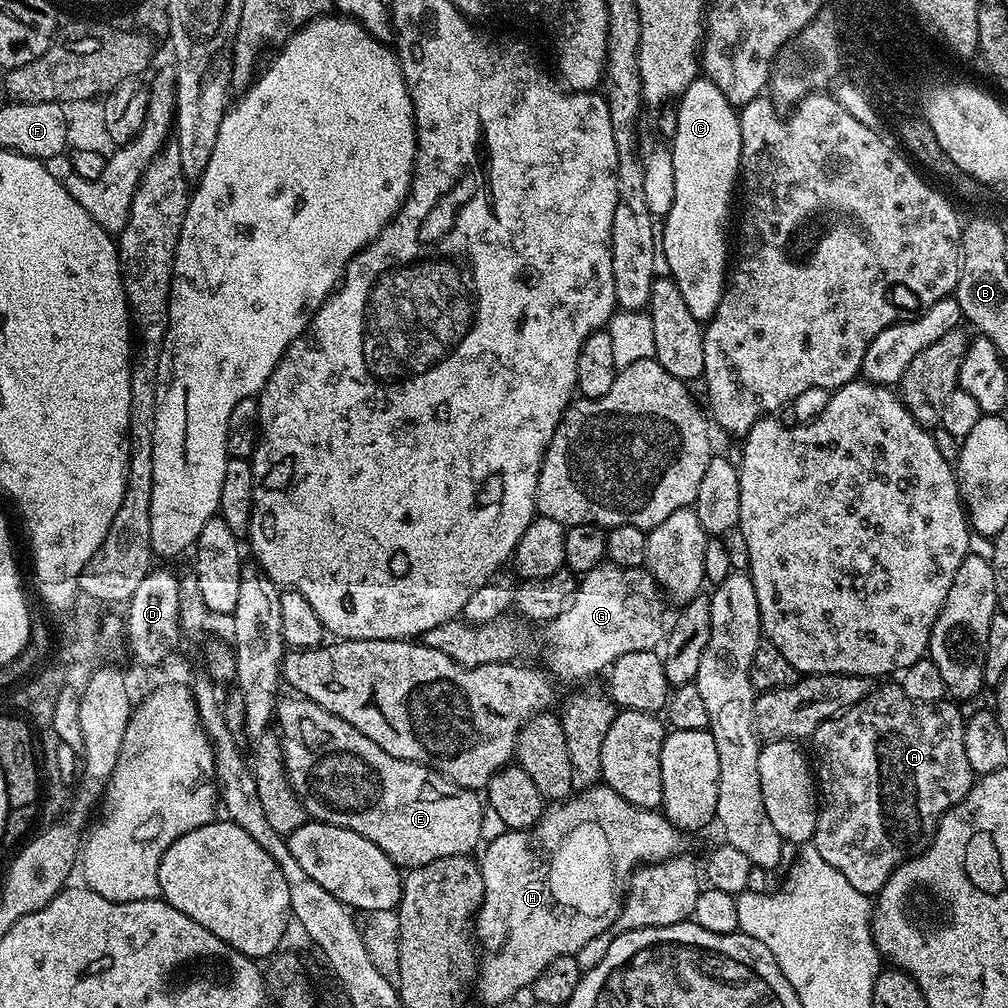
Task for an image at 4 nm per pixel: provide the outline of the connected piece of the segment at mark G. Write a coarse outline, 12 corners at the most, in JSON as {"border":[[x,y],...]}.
{"border":[[605,562],[545,625],[558,682],[666,635],[659,585]]}

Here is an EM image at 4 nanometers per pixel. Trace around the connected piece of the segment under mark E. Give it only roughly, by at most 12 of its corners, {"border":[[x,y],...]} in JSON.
{"border":[[307,698],[274,711],[311,819],[401,869],[482,840],[475,791]]}

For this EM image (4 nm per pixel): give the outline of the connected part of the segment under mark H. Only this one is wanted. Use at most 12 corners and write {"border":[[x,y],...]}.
{"border":[[599,782],[483,845],[474,996],[498,1006],[620,913],[680,829]]}

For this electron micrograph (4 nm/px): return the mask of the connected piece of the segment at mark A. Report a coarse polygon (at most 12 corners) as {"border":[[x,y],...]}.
{"border":[[899,683],[810,737],[811,843],[872,898],[972,789],[965,713]]}

